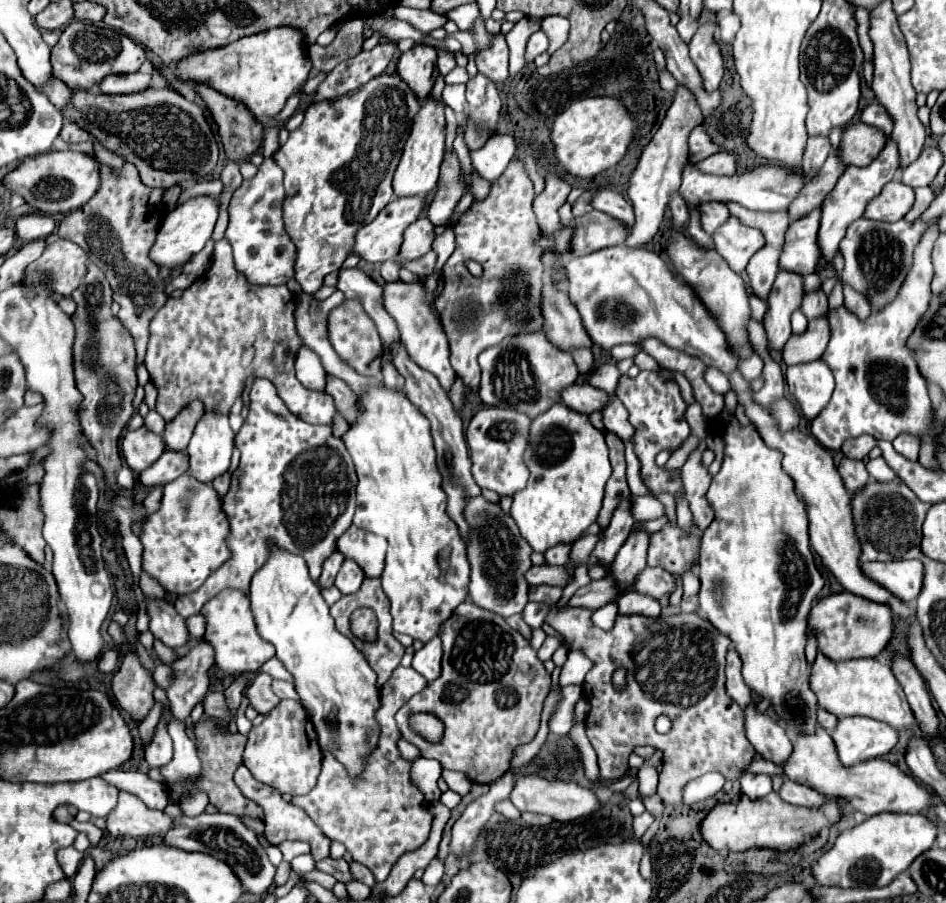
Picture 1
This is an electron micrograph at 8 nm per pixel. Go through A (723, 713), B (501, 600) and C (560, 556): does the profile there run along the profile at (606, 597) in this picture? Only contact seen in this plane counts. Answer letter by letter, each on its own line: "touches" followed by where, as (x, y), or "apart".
A: touches (581, 607)
B: apart
C: apart

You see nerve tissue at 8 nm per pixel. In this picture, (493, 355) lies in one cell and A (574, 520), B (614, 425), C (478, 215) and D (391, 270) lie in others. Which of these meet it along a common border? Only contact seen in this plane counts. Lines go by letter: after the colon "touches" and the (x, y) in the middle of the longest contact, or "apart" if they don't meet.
A: touches (546, 410)
B: apart
C: touches (493, 346)
D: apart

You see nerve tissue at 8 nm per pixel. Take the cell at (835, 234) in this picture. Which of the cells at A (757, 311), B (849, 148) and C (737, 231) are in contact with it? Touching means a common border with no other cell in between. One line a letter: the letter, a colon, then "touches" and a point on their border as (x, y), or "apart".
A: apart
B: touches (874, 159)
C: apart

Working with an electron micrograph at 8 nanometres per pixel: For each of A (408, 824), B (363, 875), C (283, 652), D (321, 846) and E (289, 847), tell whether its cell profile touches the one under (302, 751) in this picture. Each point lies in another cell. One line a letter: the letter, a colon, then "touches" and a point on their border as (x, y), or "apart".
A: touches (317, 780)
B: apart
C: touches (315, 734)
D: touches (259, 780)
E: apart

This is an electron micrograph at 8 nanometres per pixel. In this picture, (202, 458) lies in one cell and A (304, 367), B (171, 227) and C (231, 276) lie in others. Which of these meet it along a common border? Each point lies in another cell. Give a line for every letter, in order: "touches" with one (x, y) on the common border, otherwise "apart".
A: apart
B: apart
C: touches (217, 413)

